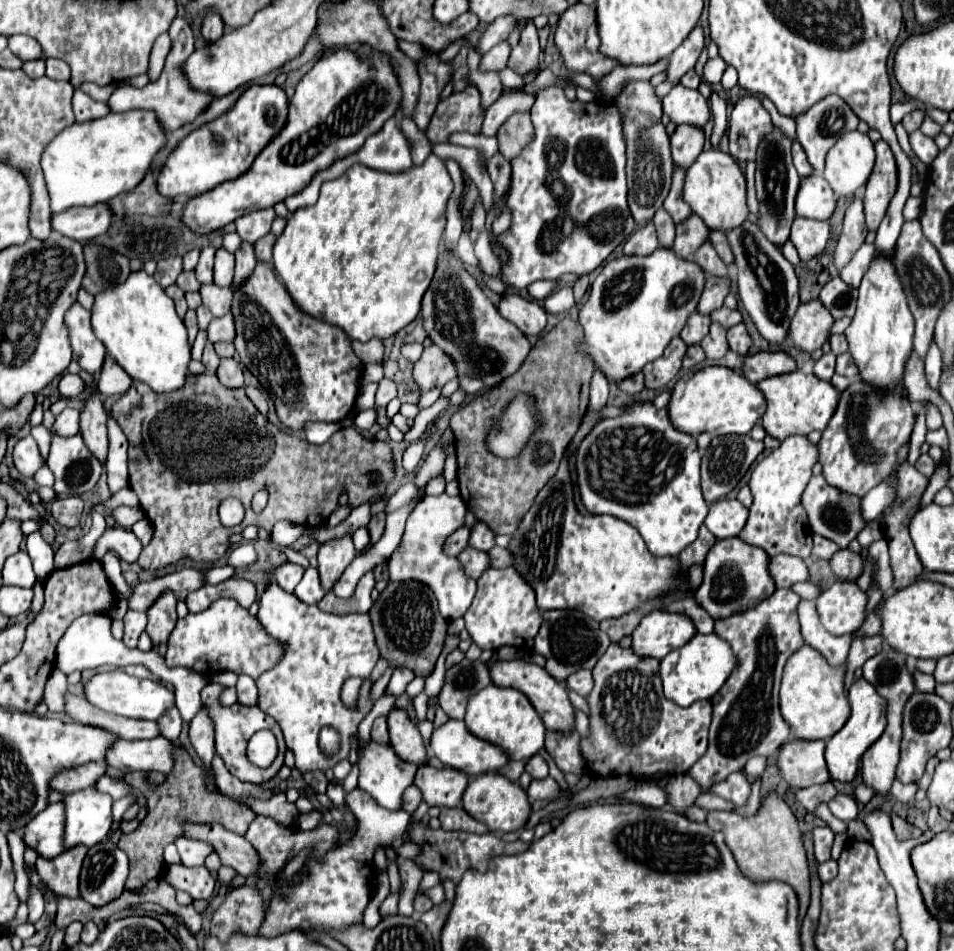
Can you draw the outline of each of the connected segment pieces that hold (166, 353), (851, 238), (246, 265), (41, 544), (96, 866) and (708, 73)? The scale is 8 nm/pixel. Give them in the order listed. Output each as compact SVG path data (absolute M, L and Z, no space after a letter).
M144 269L132 271L128 281L104 289L104 293L94 297L92 329L104 343L108 355L114 357L134 381L150 385L156 393L176 391L184 385L190 361L186 327L174 311L174 301L164 293L154 277L146 275Z
M856 197L854 203L846 209L844 229L842 229L842 235L834 249L834 255L832 255L836 269L844 269L844 265L852 259L852 253L856 253L856 249L860 249L860 245L864 243L866 233L868 231L864 225L862 201L860 201L860 197Z
M242 241L242 245L238 247L238 251L234 255L236 255L236 279L234 279L234 285L240 285L252 273L252 267L256 265L256 253L254 253L252 245Z
M38 531L28 535L28 555L34 565L34 573L40 581L48 578L48 573L54 569L54 553L52 547L42 539Z
M110 839L88 849L80 873L80 897L94 907L102 907L124 891L128 877L128 857Z
M722 57L708 59L708 63L704 65L704 79L722 79L726 67L728 67L728 63L724 63Z

